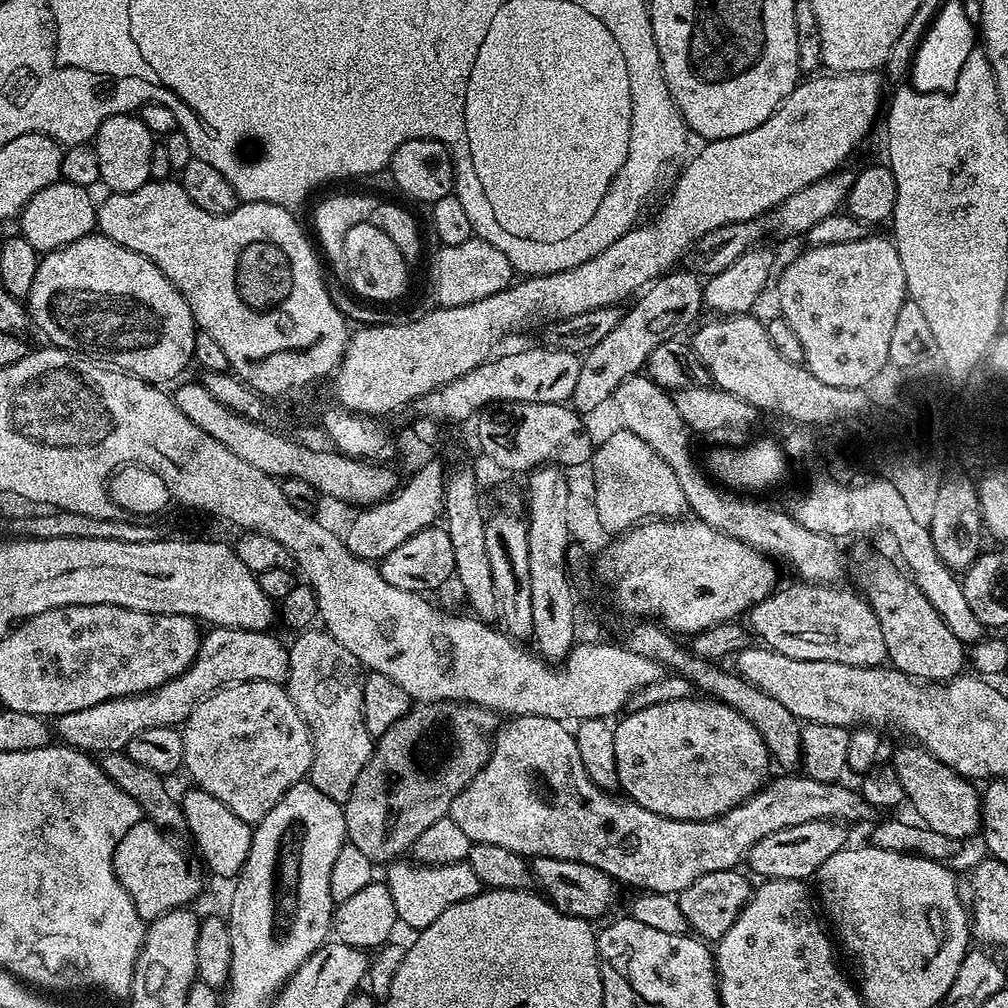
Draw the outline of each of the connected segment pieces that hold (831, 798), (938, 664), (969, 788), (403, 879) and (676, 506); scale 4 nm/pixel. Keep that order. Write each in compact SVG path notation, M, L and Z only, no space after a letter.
M517 716L509 719L507 722L509 724L501 723L498 731L495 733L494 739L490 745L488 761L484 769L460 791L458 798L454 798L454 802L448 811L448 816L451 820L465 832L466 838L470 838L473 844L502 846L505 850L514 850L519 856L525 858L545 856L546 858L566 858L567 860L586 862L586 866L594 866L621 885L630 884L632 887L636 888L634 890L678 894L682 890L686 890L686 886L690 886L690 882L698 882L698 878L702 878L702 874L714 874L714 870L735 869L737 865L739 865L736 863L738 863L739 860L741 863L741 861L747 857L751 848L758 842L762 842L762 838L766 838L766 834L774 834L778 830L789 828L790 826L802 826L802 822L834 820L837 822L847 822L849 825L852 825L858 823L859 820L869 819L868 821L871 821L873 819L871 816L874 815L874 809L864 800L864 797L860 795L855 787L847 788L844 782L823 784L803 774L780 774L777 780L775 780L775 778L769 779L764 787L758 789L749 800L743 800L741 804L734 806L729 812L722 814L716 820L679 820L678 818L666 818L662 814L654 814L654 810L646 810L642 806L638 806L630 799L621 798L621 800L619 800L616 794L599 788L590 778L590 774L586 774L586 766L582 766L582 757L578 754L578 746L576 745L576 737L573 729L569 727L565 721L555 720L554 718L542 718L541 716Z
M872 556L860 564L860 584L863 595L871 604L878 622L882 626L882 634L888 650L891 667L908 676L914 676L921 682L947 682L961 675L966 668L966 648L960 639L950 630L950 626L942 620L942 614L934 608L922 592L919 585L903 567L891 564L888 560L879 560Z
M908 742L890 757L898 778L902 778L902 790L907 803L917 812L919 823L938 834L946 834L954 842L972 836L982 828L982 792L967 776L960 776L950 766L931 756L915 742Z
M401 858L387 865L388 877L386 883L390 890L390 898L394 898L394 910L396 911L397 921L401 925L404 924L411 930L419 930L430 926L430 922L434 922L434 918L438 918L446 910L450 910L450 906L454 906L458 902L466 902L470 898L474 898L482 890L482 885L478 874L474 874L474 870L470 870L467 862L459 864L421 864L419 862L411 862L407 864L407 859Z
M617 427L617 432L612 432L604 441L595 445L591 458L591 466L594 474L595 505L598 508L599 521L606 531L611 534L619 534L635 528L637 524L649 519L679 519L689 513L686 494L683 493L682 486L678 486L678 478L674 478L674 470L651 446L642 442L638 434L634 434L628 428Z

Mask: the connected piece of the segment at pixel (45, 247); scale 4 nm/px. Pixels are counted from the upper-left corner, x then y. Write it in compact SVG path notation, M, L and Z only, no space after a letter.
M65 180L46 186L46 190L38 190L30 202L20 212L18 217L19 235L34 246L38 253L53 252L62 246L70 246L70 242L78 242L78 238L86 238L97 231L96 210L97 201L92 201L93 193L82 186L74 186Z

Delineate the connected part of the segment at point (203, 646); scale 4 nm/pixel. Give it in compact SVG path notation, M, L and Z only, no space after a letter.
M217 628L203 633L194 662L170 682L137 696L123 696L86 710L55 717L54 736L59 743L89 754L124 752L134 734L147 728L170 728L184 721L210 694L229 684L242 682L274 682L284 684L288 678L288 648L271 631L255 632L241 628Z

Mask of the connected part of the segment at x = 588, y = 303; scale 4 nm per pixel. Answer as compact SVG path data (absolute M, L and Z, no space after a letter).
M879 71L820 75L813 75L797 84L776 112L766 118L766 122L762 122L762 126L754 126L754 130L746 130L746 134L738 134L734 138L707 141L703 145L705 148L681 170L676 189L669 194L668 202L653 218L652 224L633 226L594 258L583 260L565 272L529 275L525 284L513 283L504 292L490 294L490 298L482 298L466 306L436 306L433 312L417 320L408 320L405 324L372 324L357 332L355 329L348 337L344 357L340 359L340 367L334 376L339 407L361 416L384 418L387 412L396 412L403 404L411 405L430 390L454 378L462 378L462 374L483 364L493 355L492 347L503 336L530 323L539 312L549 316L549 321L555 322L574 314L586 314L586 310L611 304L623 305L627 296L635 297L664 273L673 271L680 255L684 251L687 253L706 234L727 224L759 220L779 208L786 198L790 198L790 194L798 194L798 190L818 182L823 176L831 176L855 150L856 144L862 143L868 131L875 126L876 115L880 112L880 99L884 96L885 77Z

